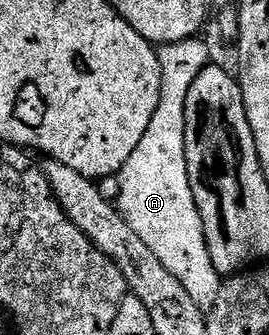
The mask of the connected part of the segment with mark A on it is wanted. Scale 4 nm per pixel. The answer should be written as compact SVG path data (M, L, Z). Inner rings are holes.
M201 38L163 44L157 48L159 70L163 86L159 90L159 106L155 106L155 118L147 126L147 134L135 146L131 158L121 167L117 181L116 207L121 217L147 242L155 258L179 278L183 290L191 294L195 306L203 310L215 306L223 278L211 262L211 250L207 250L207 238L203 230L203 218L199 218L199 206L195 206L195 194L189 185L187 154L185 153L185 107L187 90L191 82L211 63L209 48Z

